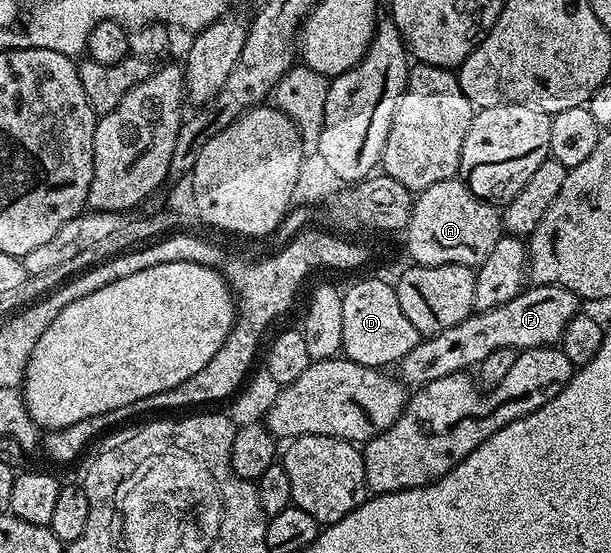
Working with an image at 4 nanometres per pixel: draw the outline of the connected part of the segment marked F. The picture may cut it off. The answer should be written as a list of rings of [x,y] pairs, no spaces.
[[[527,286],[504,305],[472,314],[460,321],[460,325],[444,329],[444,333],[419,338],[416,349],[412,349],[412,353],[405,355],[396,364],[397,374],[403,384],[417,389],[422,384],[431,383],[440,377],[466,373],[477,368],[478,364],[484,361],[484,357],[496,353],[496,349],[510,347],[521,353],[531,351],[534,347],[557,344],[568,321],[572,321],[572,317],[579,314],[578,306],[578,296],[563,287]]]

